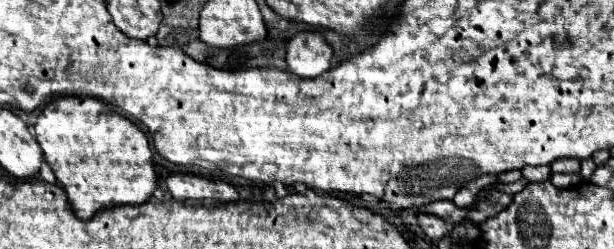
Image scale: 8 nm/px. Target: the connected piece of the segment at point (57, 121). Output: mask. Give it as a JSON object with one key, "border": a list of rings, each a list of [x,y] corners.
{"border":[[[88,96],[58,98],[42,110],[34,130],[44,160],[54,170],[80,220],[90,220],[96,212],[112,206],[144,204],[158,186],[146,134],[102,100]]]}

